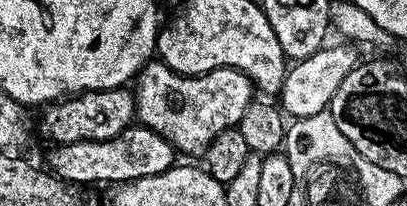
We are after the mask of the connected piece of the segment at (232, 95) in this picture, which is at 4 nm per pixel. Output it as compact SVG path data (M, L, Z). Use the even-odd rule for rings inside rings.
M151 61L138 72L134 110L139 124L164 137L175 152L205 156L208 145L229 127L237 127L244 109L255 98L256 88L244 72L220 67L200 76L181 75L161 61Z

